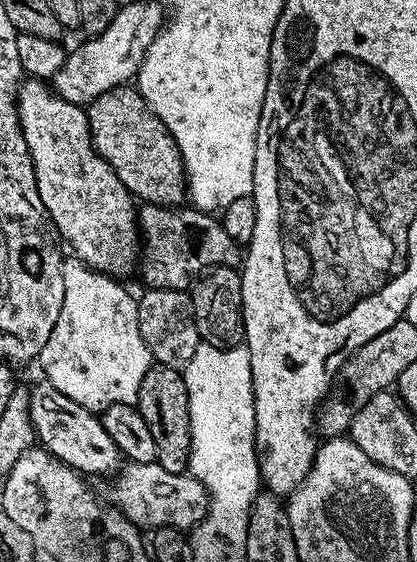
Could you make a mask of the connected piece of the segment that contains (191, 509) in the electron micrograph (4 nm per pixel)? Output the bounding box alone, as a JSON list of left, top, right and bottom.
[110,463,207,530]

